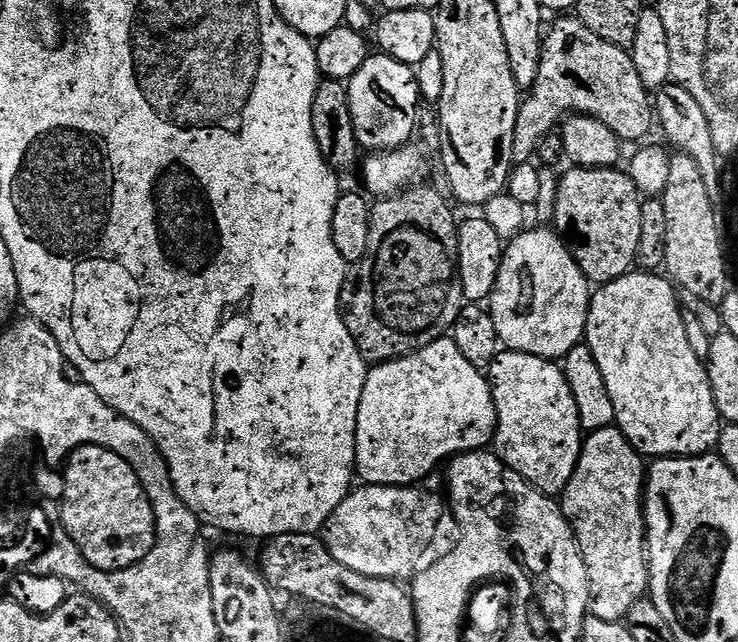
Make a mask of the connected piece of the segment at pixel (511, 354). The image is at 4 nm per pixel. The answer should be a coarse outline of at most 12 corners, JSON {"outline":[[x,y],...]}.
{"outline":[[555,360],[490,365],[494,448],[547,496],[576,473],[582,429]]}

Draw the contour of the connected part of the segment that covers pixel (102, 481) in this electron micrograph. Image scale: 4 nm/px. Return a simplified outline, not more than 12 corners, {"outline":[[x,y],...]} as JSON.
{"outline":[[109,448],[67,459],[64,528],[93,571],[156,545],[132,464]]}

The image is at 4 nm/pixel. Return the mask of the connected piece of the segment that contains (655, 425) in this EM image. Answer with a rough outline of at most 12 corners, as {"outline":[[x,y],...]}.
{"outline":[[597,287],[586,343],[645,458],[711,453],[722,417],[677,289]]}

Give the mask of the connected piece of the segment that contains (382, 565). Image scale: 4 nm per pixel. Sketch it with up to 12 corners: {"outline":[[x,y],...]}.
{"outline":[[364,484],[324,523],[358,574],[411,581],[460,535],[445,497]]}

